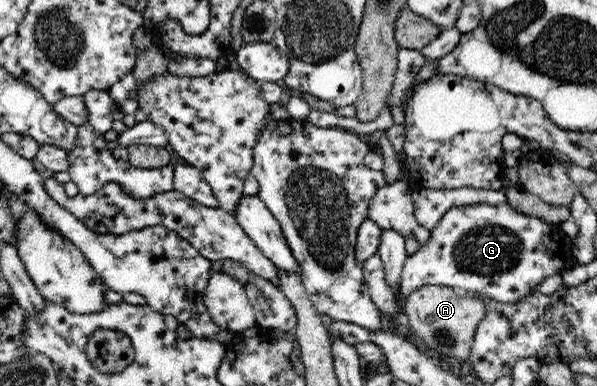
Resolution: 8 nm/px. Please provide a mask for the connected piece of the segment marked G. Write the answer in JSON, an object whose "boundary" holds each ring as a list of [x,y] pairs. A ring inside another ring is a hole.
{"boundary":[[[507,202],[500,205],[469,204],[449,208],[441,222],[429,233],[429,240],[417,248],[415,254],[406,258],[400,274],[397,293],[401,302],[426,285],[443,285],[465,292],[466,294],[485,295],[494,301],[506,304],[521,300],[529,291],[537,287],[546,276],[568,271],[576,262],[571,255],[573,241],[559,227],[559,224],[547,223],[540,218],[527,216],[511,208]]]}

